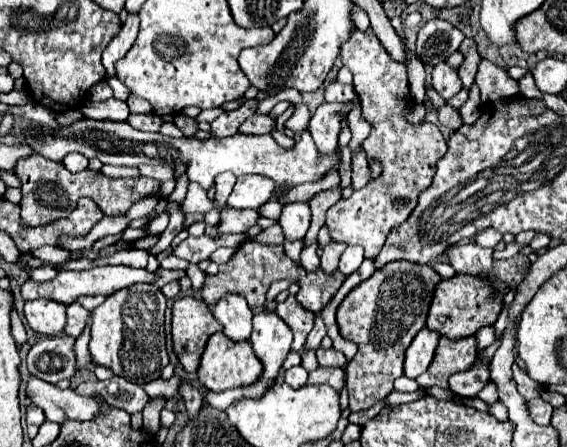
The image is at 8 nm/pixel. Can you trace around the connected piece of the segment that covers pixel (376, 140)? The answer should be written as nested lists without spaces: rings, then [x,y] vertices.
[[[355,30],[351,34],[351,40],[341,46],[341,60],[343,60],[343,66],[347,66],[353,72],[353,86],[361,100],[363,118],[371,124],[371,134],[365,138],[361,148],[367,154],[367,160],[379,158],[379,164],[383,166],[383,170],[381,170],[379,178],[373,178],[371,182],[367,182],[365,188],[355,190],[349,198],[341,198],[337,204],[333,204],[327,210],[327,228],[329,228],[333,242],[343,242],[347,246],[359,244],[365,248],[365,258],[373,260],[373,258],[377,258],[379,250],[383,248],[387,234],[395,226],[401,226],[409,218],[409,214],[417,206],[419,194],[431,186],[433,176],[435,176],[435,164],[445,154],[447,144],[435,124],[431,124],[427,120],[423,120],[421,124],[407,122],[407,116],[411,114],[411,108],[413,108],[411,106],[413,98],[409,92],[409,82],[407,82],[407,70],[405,70],[405,66],[401,66],[389,58],[387,50],[381,46],[381,42],[377,40],[377,36],[371,30],[365,30],[365,32]]]

